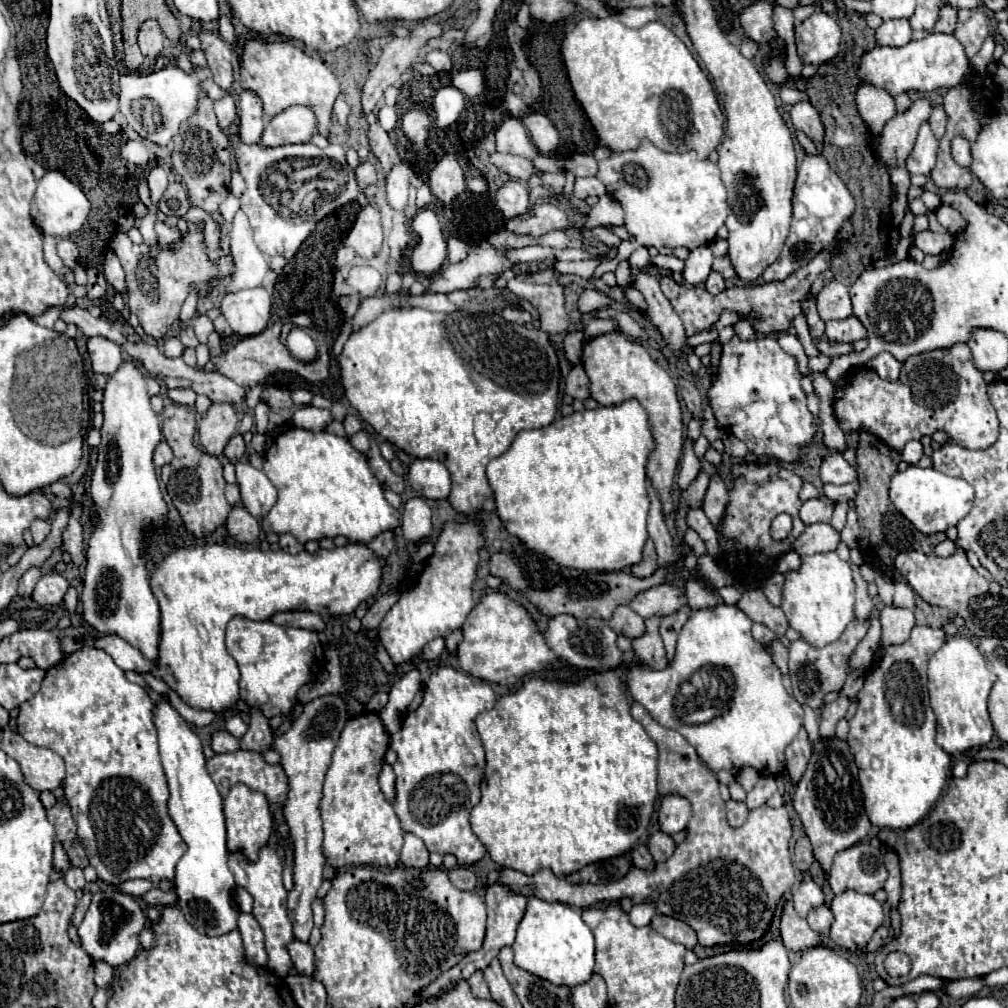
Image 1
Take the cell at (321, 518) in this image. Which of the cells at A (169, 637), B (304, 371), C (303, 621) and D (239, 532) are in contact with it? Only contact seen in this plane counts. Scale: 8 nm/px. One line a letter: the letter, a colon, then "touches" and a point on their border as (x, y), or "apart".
A: touches (358, 543)
B: apart
C: apart
D: touches (260, 526)

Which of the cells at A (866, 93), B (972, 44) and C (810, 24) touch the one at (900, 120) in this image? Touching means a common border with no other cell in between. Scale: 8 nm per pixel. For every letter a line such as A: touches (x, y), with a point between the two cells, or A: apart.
A: touches (885, 124)
B: apart
C: apart

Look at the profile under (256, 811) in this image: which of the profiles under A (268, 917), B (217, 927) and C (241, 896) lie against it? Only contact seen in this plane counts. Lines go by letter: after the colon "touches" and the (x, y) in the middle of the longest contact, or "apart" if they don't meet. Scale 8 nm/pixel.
A: touches (245, 856)
B: touches (225, 824)
C: apart

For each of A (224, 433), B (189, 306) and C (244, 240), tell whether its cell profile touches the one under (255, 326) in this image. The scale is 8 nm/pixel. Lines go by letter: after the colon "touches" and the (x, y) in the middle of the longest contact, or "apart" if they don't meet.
A: apart
B: apart
C: touches (242, 289)

